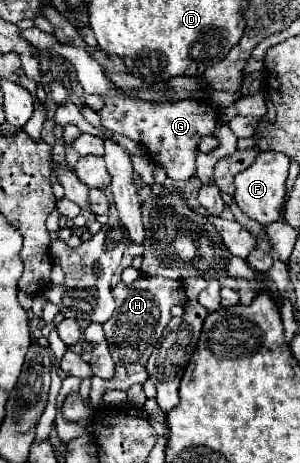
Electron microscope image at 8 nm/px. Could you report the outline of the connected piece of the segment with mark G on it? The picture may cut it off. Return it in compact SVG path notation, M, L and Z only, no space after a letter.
M30 27L22 31L22 37L38 47L38 49L54 49L56 53L60 53L64 59L72 61L72 65L78 71L78 81L82 83L84 91L88 93L98 93L104 97L106 105L100 111L102 117L102 125L110 131L116 131L120 135L126 135L130 139L134 139L136 143L144 143L144 147L148 149L150 157L154 163L162 165L168 173L170 179L174 181L186 181L196 173L196 163L194 163L194 155L196 155L196 147L202 135L208 135L214 131L216 123L218 123L218 113L216 109L208 109L208 105L194 101L194 99L184 99L184 101L140 101L140 97L124 97L124 91L118 89L104 73L104 69L82 49L78 47L68 47L68 45L60 45L54 35L40 31L38 27Z

